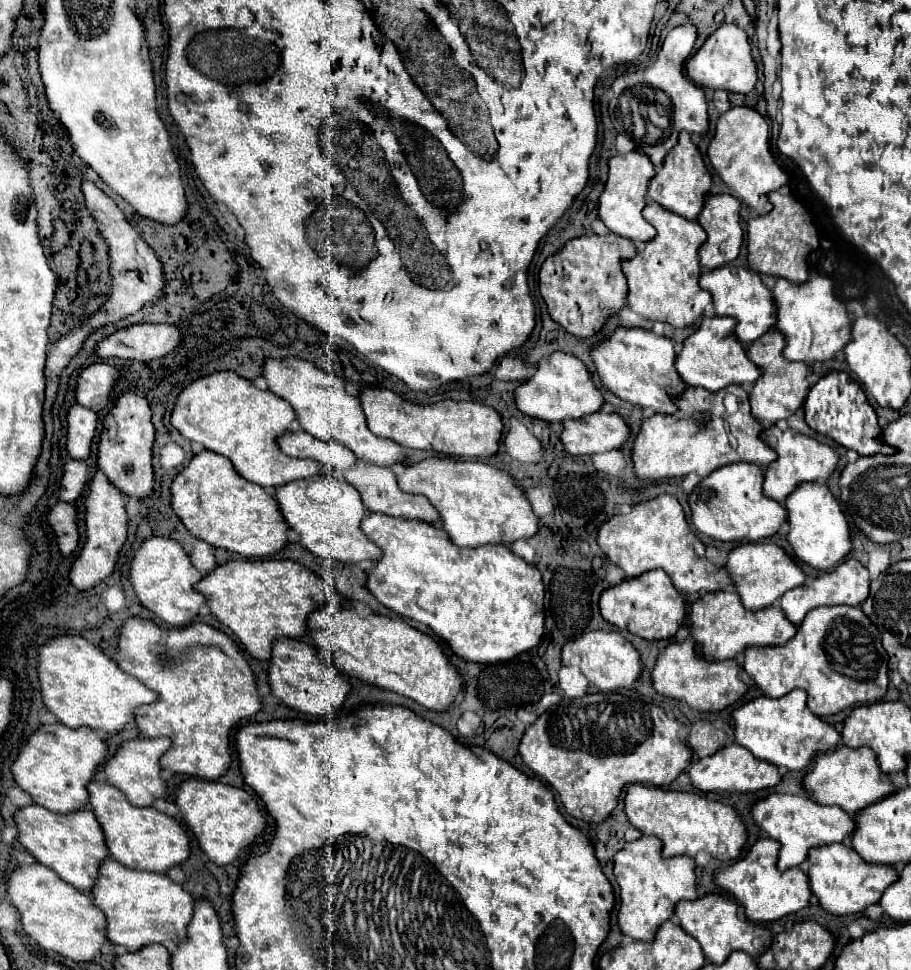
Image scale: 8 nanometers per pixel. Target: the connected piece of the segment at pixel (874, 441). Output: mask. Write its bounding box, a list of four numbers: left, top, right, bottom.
[805,372,895,456]

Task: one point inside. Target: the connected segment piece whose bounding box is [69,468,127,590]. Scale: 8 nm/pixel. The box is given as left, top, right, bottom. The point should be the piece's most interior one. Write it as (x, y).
(105, 520)

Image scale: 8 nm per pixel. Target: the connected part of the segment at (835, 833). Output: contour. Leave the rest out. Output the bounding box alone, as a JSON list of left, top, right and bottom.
[751,794,855,870]

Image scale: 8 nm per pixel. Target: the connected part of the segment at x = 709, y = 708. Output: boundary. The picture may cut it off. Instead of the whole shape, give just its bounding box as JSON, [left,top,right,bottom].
[651,638,747,712]

